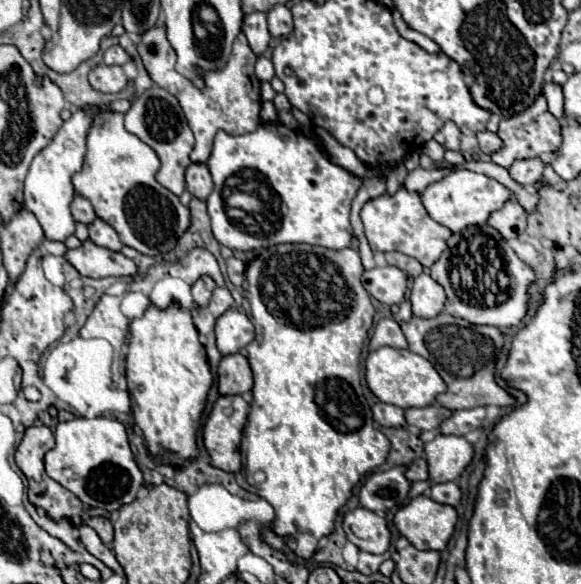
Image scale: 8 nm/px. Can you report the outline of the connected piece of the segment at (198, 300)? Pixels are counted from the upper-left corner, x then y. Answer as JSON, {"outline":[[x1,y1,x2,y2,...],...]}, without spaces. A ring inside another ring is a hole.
{"outline":[[204,276,200,280,196,280,192,284,192,296,194,296,194,304,198,306,206,306,210,296,212,296,212,290,216,288,216,282,212,282,212,278]]}

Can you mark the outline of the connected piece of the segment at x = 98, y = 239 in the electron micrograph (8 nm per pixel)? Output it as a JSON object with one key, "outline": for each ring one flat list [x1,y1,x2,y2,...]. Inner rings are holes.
{"outline":[[96,218,94,222,88,224,88,230,90,230,90,240,98,246,104,246,108,250,120,250,122,248,122,242,118,238,118,232,108,224,104,222,102,218]]}

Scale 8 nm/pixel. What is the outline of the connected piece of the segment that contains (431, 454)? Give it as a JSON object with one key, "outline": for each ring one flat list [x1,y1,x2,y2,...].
{"outline":[[438,434,436,440,424,446,430,482,456,480,472,460,472,444,462,436]]}

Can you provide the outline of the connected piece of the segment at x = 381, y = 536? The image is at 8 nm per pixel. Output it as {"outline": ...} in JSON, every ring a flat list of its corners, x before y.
{"outline":[[362,506,350,510,344,516,342,528,346,538,362,552,384,554,390,546,390,530,386,526,386,520]]}

